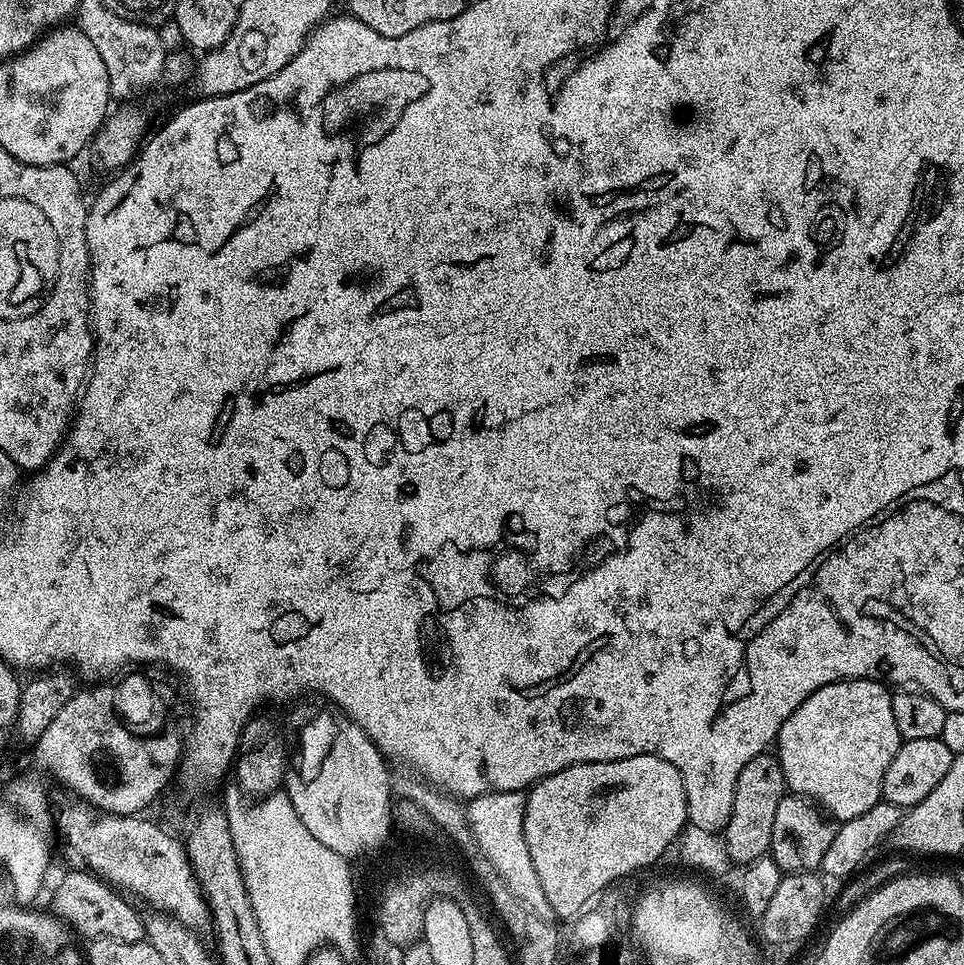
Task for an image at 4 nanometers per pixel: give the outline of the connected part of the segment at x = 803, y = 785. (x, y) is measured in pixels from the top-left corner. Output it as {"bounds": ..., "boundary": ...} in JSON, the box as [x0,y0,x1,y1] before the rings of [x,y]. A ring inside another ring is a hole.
{"bounds":[774,680,902,821],"boundary":[[[839,680],[814,690],[806,702],[802,702],[802,706],[798,706],[798,710],[794,710],[786,722],[782,722],[774,741],[774,754],[780,759],[785,785],[791,791],[793,788],[797,797],[812,802],[820,800],[819,807],[833,821],[858,818],[858,814],[866,814],[870,806],[881,803],[880,787],[884,771],[890,762],[894,762],[894,754],[898,754],[902,743],[898,725],[894,722],[892,698],[886,698],[889,691],[889,685],[878,680]],[[830,714],[846,714],[854,722],[854,732],[858,738],[856,742],[862,746],[858,754],[854,750],[854,758],[846,758],[842,764],[840,760],[836,764],[836,758],[834,764],[828,760]]]}

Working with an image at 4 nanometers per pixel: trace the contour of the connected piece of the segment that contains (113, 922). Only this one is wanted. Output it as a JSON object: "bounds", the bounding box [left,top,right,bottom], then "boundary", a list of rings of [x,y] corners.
{"bounds":[51,870,145,943],"boundary":[[[86,870],[72,872],[56,888],[52,896],[51,911],[68,924],[77,936],[99,938],[102,940],[117,940],[118,942],[141,943],[145,939],[144,921],[136,908],[131,908],[129,897],[121,894],[111,884],[91,874]]]}

